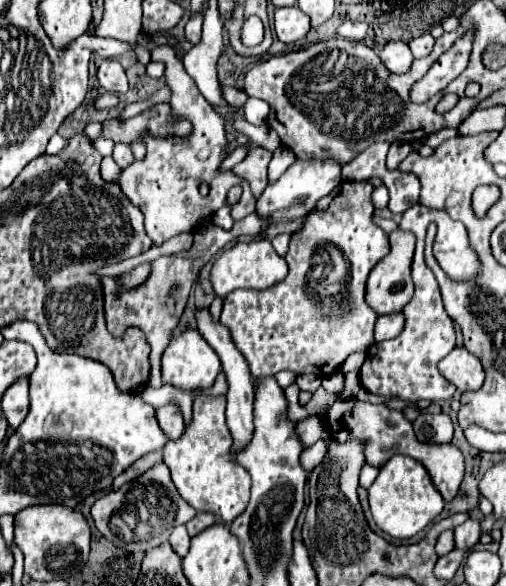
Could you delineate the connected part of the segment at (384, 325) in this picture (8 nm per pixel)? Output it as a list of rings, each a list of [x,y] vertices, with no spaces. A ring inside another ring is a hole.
[[[402,313],[382,315],[382,317],[378,317],[378,321],[374,325],[374,339],[376,341],[394,339],[402,333],[402,329],[404,329],[404,315]]]

